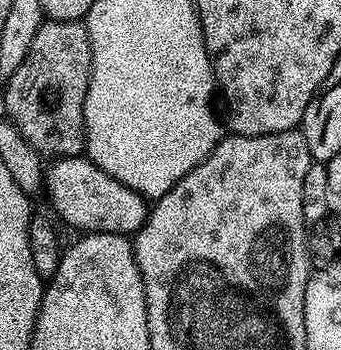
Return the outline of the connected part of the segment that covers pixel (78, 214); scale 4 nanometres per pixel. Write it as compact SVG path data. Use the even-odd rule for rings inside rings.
M88 156L79 157L58 157L48 162L43 173L43 193L49 196L53 209L73 229L81 229L82 234L86 233L124 233L134 235L144 227L145 221L150 214L150 202L141 194L131 191L119 179L107 175L98 165L94 165Z

